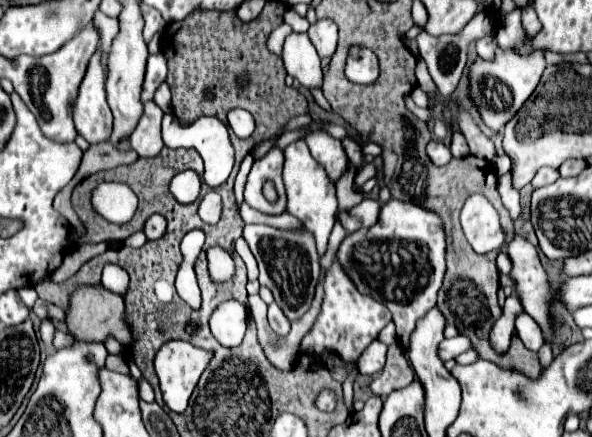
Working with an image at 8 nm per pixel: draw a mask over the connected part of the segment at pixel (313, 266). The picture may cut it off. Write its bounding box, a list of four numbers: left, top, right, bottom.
[244,225,320,321]

